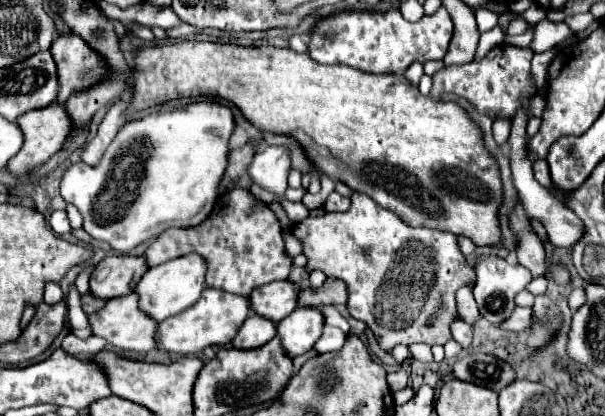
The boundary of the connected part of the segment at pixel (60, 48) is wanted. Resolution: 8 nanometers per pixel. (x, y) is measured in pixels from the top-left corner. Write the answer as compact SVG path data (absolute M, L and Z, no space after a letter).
M77 34L59 36L51 46L51 54L57 62L61 82L57 102L65 102L69 94L97 84L107 74L101 56L93 54Z

